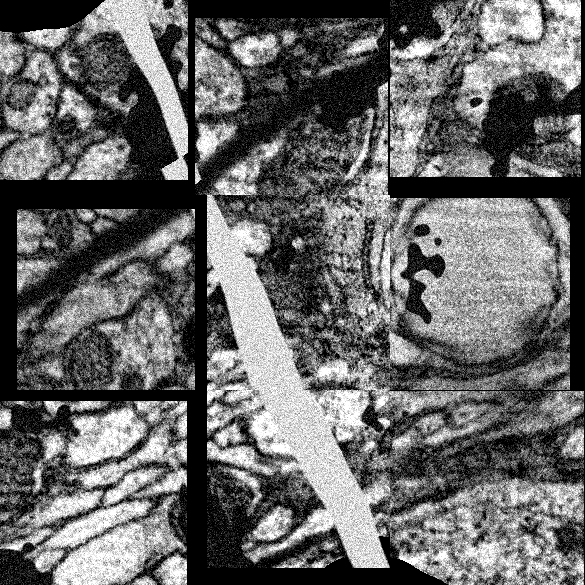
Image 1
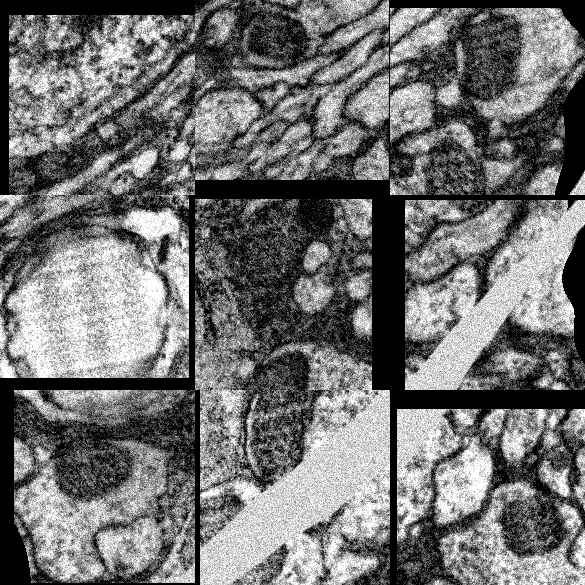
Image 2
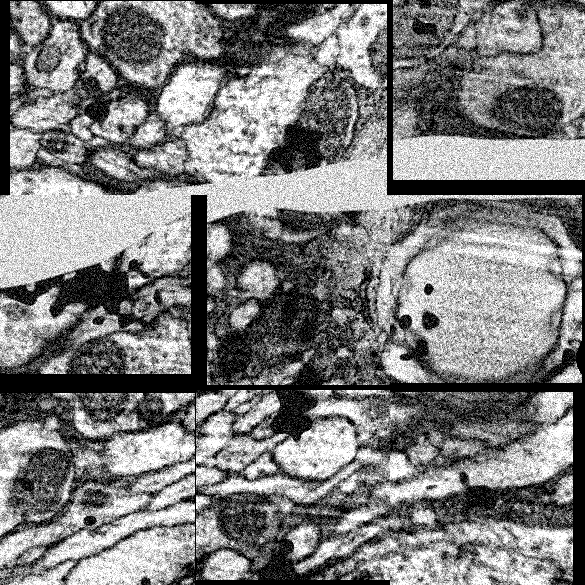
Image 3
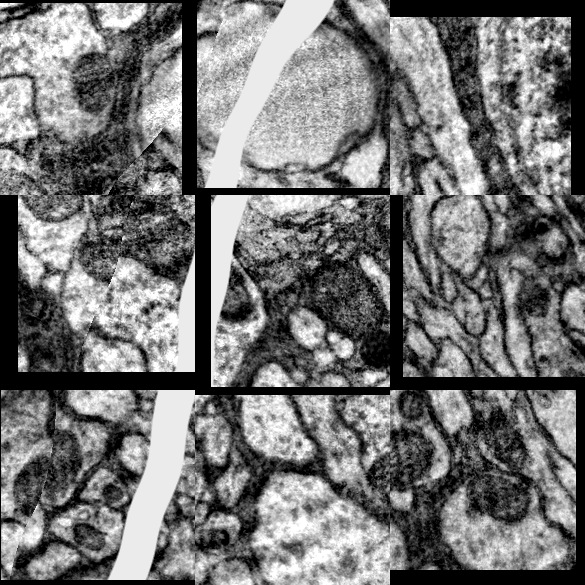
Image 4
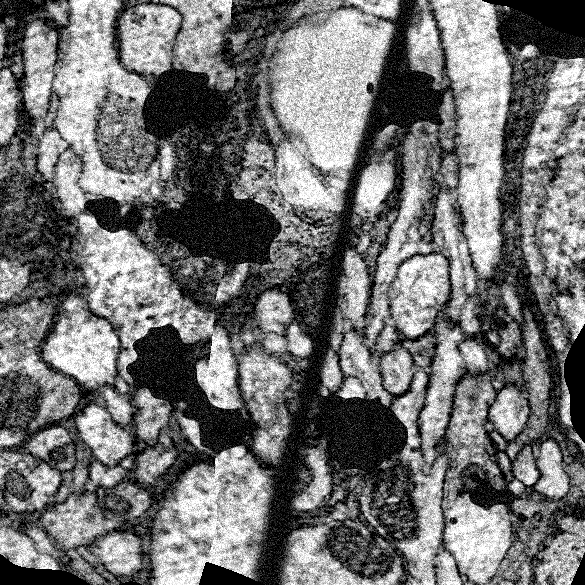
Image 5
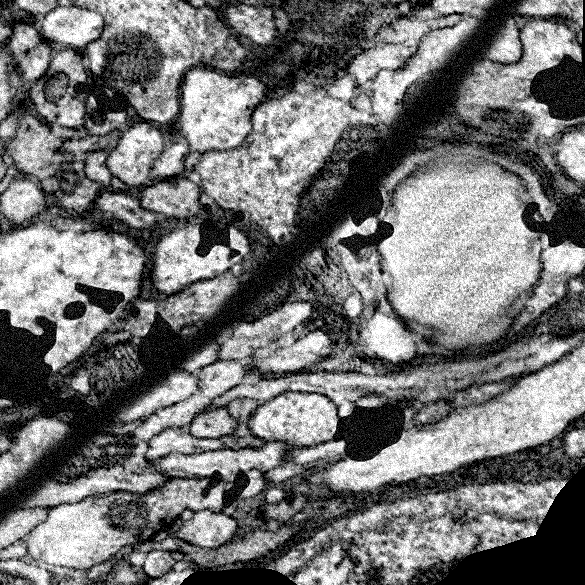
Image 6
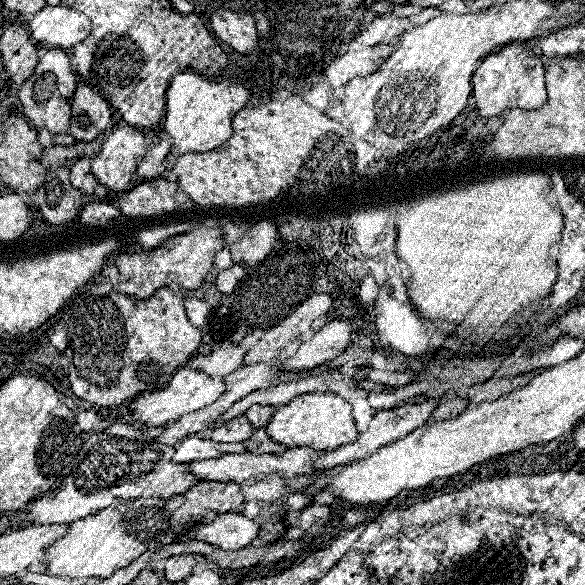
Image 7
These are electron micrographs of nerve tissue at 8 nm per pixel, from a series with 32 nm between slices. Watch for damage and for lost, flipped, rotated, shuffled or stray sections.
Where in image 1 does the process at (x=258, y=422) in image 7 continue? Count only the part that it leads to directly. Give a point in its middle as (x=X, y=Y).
(x=241, y=393)

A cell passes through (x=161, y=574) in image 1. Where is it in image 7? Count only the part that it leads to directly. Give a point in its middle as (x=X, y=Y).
(x=229, y=532)

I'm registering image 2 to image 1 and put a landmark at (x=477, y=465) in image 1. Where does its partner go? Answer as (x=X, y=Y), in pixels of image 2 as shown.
(x=73, y=157)

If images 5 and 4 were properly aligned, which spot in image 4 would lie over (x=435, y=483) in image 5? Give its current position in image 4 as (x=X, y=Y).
(x=522, y=400)

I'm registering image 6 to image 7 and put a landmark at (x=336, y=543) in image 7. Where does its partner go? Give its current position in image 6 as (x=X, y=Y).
(x=318, y=532)

